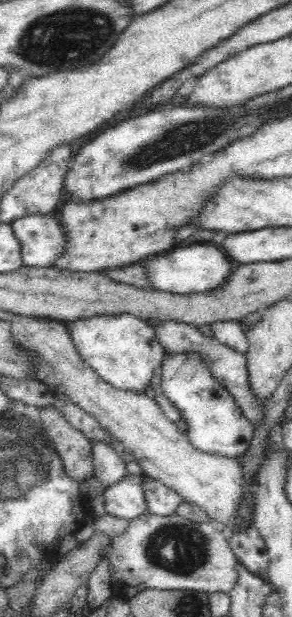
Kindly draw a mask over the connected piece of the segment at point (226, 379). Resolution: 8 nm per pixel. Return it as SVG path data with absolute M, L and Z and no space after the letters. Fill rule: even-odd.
M165 321L151 324L155 329L156 337L168 352L194 352L204 360L217 382L220 382L238 402L243 414L257 426L259 420L263 418L263 406L261 401L255 399L249 381L247 381L247 363L245 355L233 350L229 345L219 342L215 337L203 335L199 328L187 323L175 321Z

